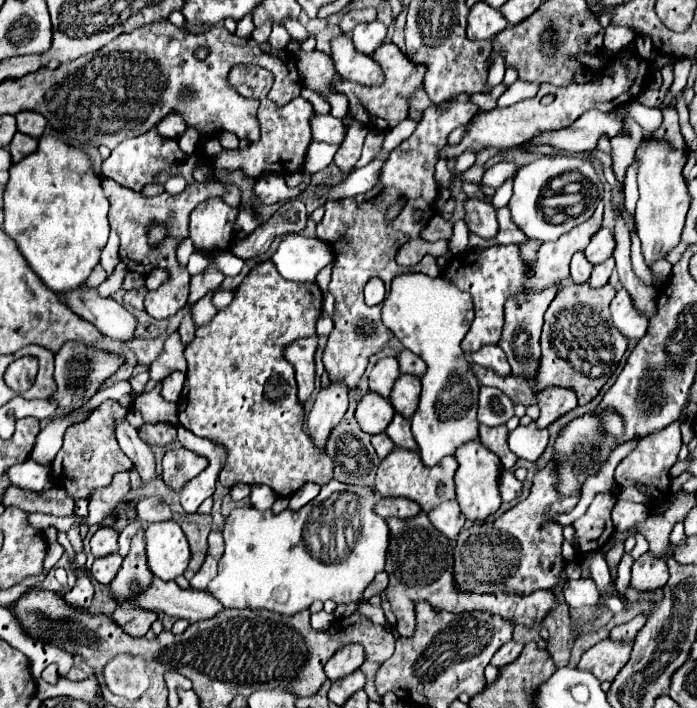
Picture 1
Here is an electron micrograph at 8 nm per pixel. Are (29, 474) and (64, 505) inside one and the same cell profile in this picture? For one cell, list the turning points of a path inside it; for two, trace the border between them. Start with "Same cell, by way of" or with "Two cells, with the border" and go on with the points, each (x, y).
Two cells, with the border (11, 485), (17, 486), (18, 488), (23, 488), (24, 490), (29, 490), (30, 492), (43, 492), (48, 491), (51, 487), (55, 487), (56, 484)

